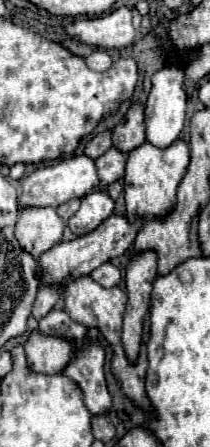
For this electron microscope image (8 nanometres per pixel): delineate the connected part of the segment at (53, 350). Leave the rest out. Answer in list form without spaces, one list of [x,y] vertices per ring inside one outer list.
[[[35,330],[25,342],[25,352],[31,370],[41,374],[57,374],[65,370],[75,356],[75,344],[67,338],[47,336]]]

